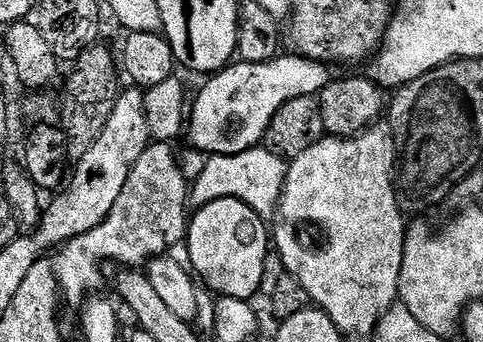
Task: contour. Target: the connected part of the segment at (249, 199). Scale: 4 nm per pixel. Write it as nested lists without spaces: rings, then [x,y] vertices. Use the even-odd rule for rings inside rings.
[[[265,148],[245,150],[239,154],[210,156],[207,166],[188,190],[191,207],[207,206],[218,198],[235,198],[252,208],[264,220],[278,214],[278,201],[282,199],[282,185],[286,182],[287,159]]]

